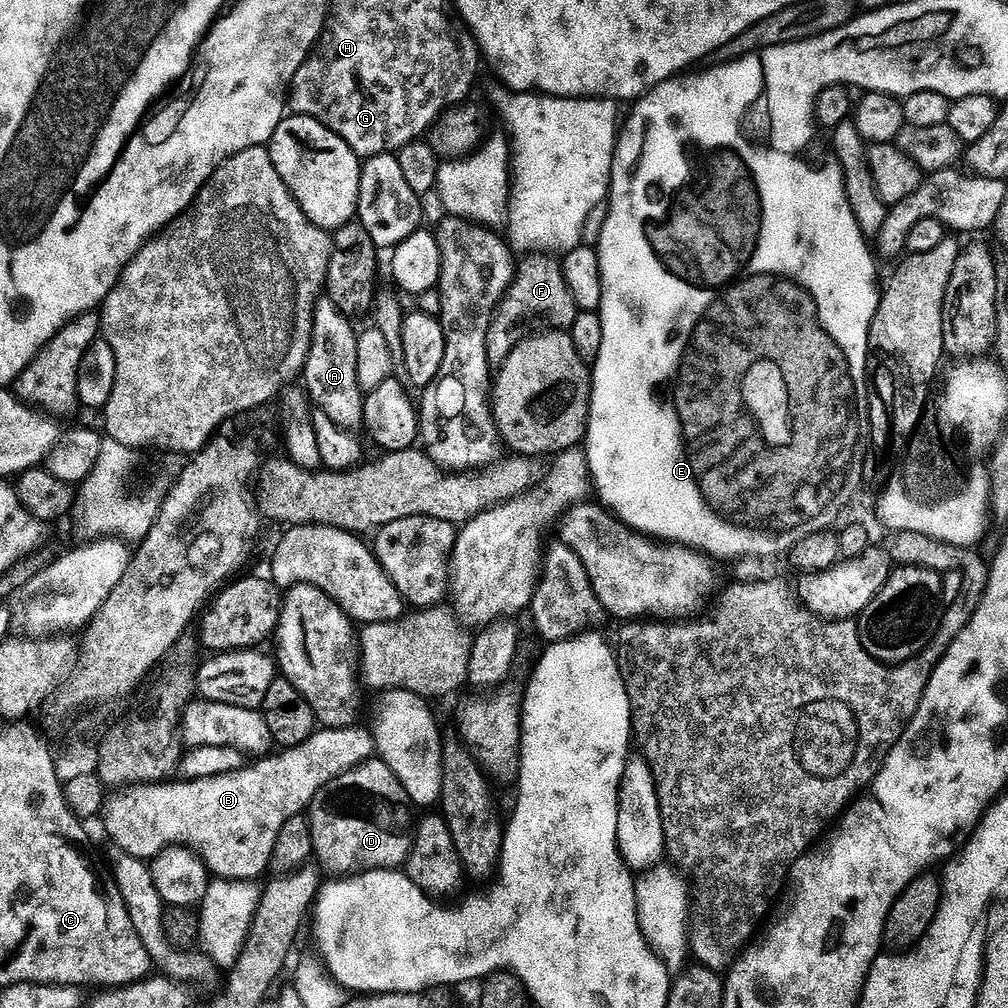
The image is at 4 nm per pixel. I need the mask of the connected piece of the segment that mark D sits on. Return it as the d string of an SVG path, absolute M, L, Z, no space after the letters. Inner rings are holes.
M379 758L352 768L335 782L327 793L328 801L321 808L313 807L310 812L315 857L319 863L332 871L332 874L355 874L373 868L399 869L412 853L414 835L413 805L410 803L402 782Z

